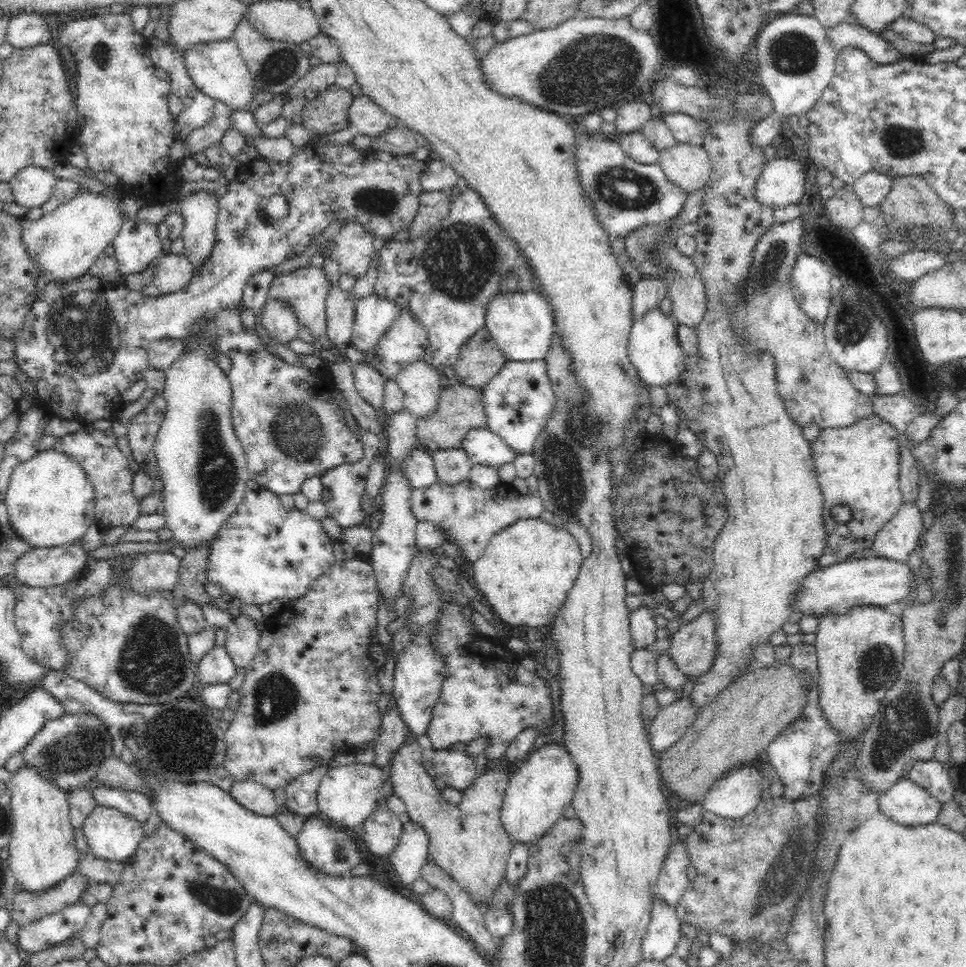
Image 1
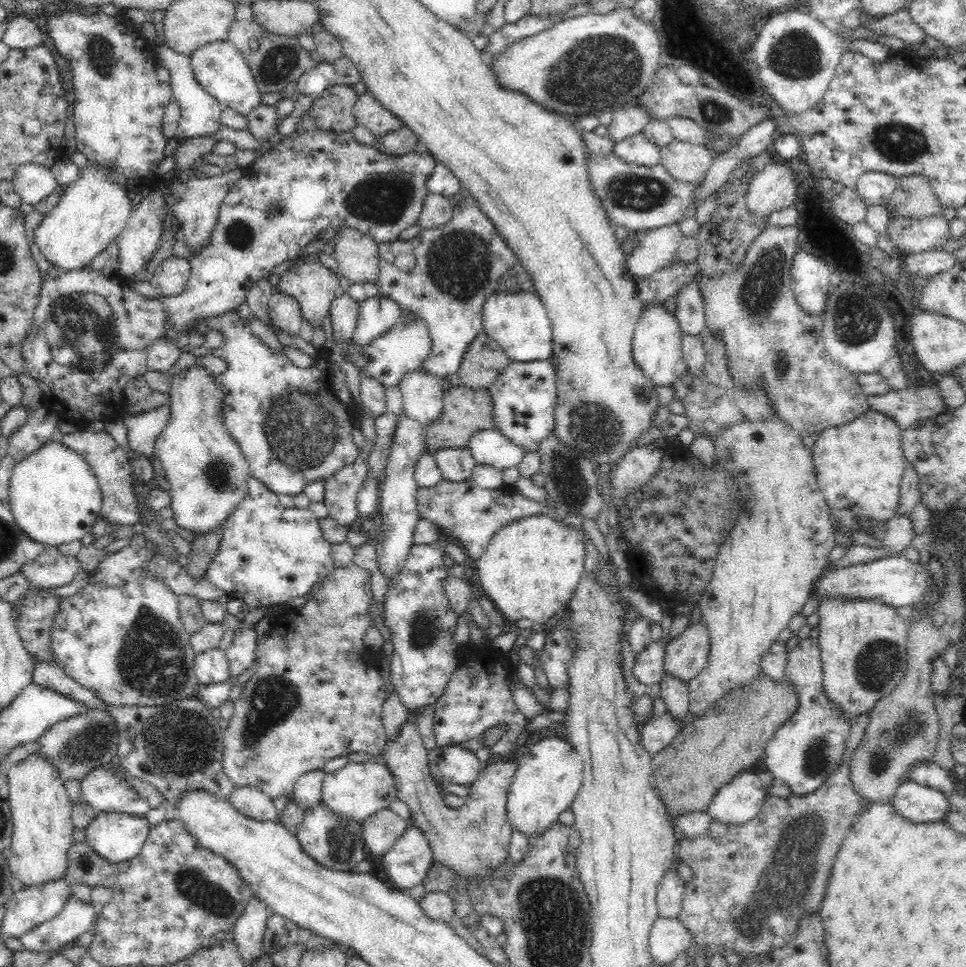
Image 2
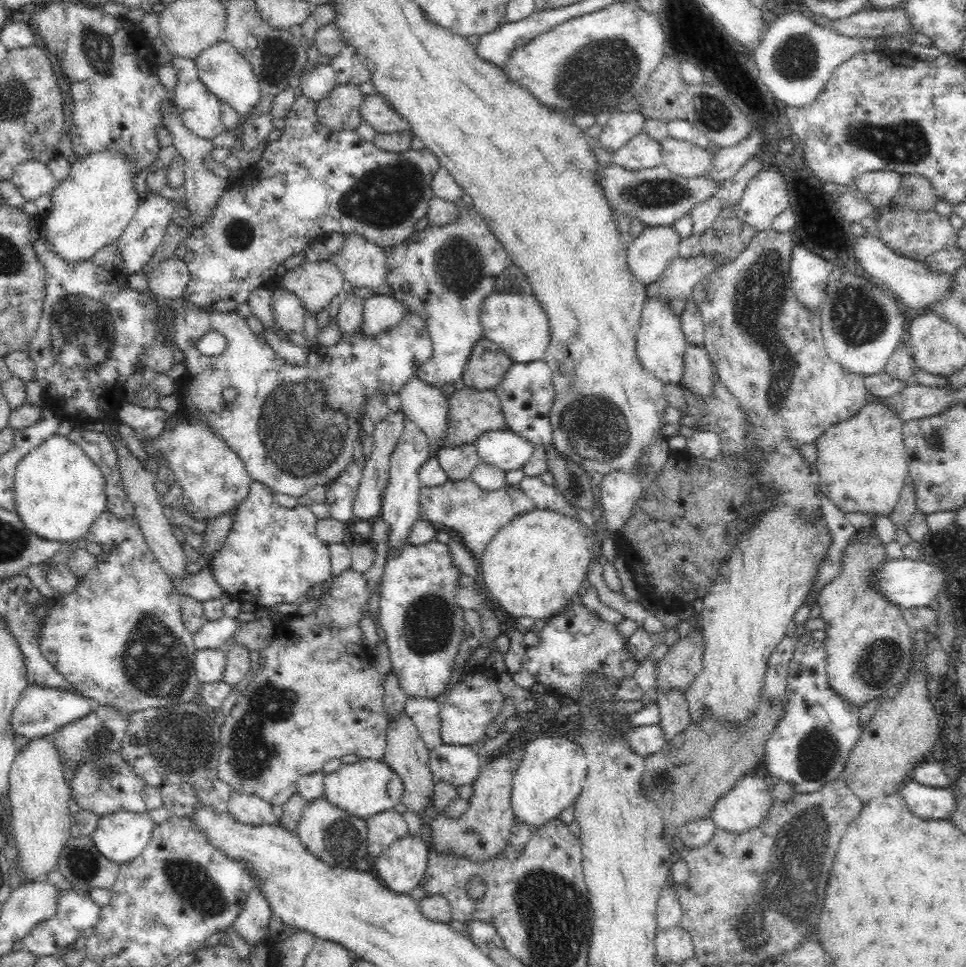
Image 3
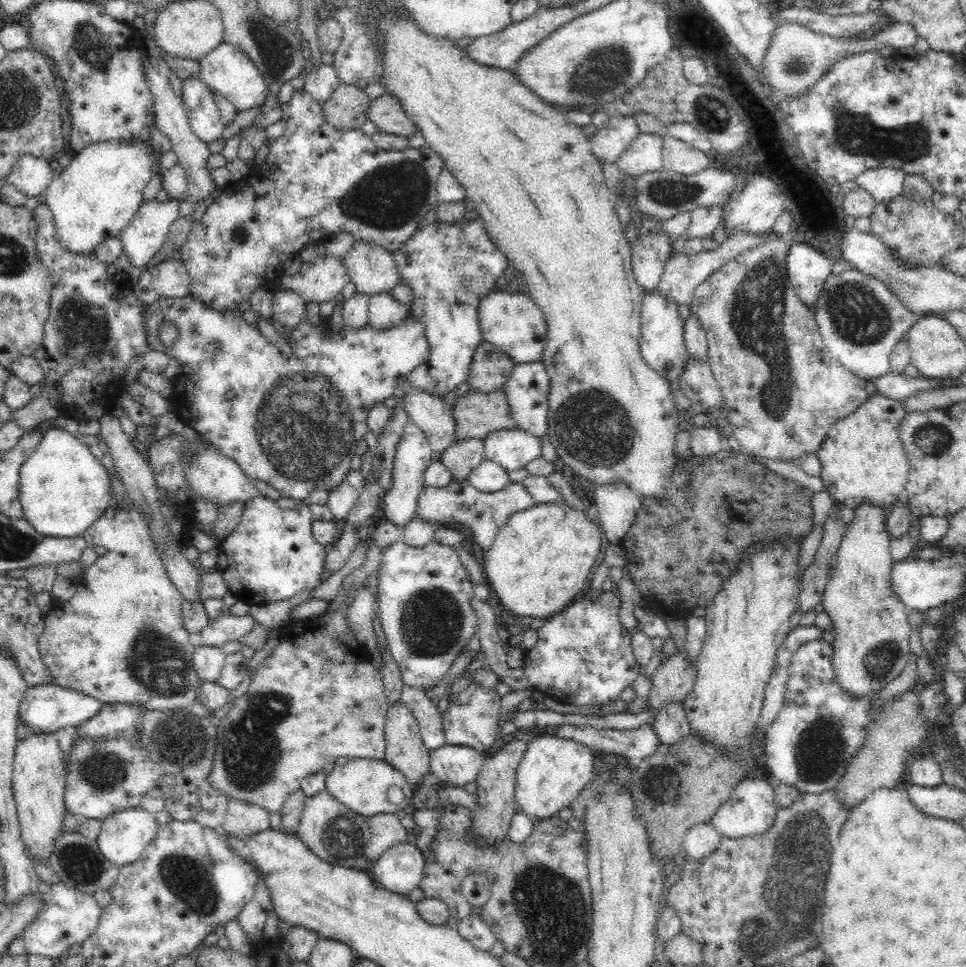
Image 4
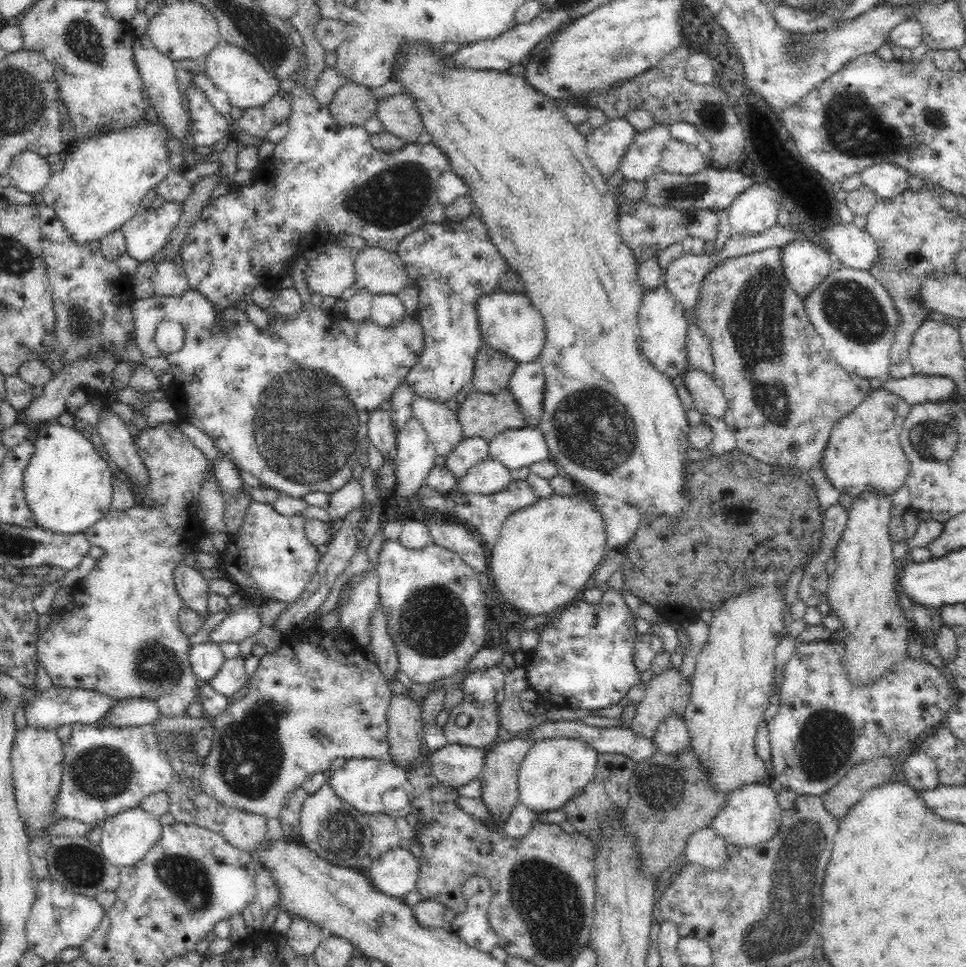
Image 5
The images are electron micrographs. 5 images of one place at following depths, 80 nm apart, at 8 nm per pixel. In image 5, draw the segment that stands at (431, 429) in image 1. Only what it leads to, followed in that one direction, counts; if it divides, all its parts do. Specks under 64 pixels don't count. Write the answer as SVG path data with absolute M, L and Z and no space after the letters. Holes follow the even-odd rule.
M504 389L496 394L468 391L457 412L464 438L481 436L492 440L508 429L524 428L527 420L515 396Z

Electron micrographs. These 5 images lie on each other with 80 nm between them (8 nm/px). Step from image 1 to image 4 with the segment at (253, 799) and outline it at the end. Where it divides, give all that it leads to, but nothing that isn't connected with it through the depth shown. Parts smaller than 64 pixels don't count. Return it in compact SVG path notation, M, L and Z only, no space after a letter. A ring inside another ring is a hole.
M229 799L222 832L234 836L237 840L248 840L253 834L269 829L270 813L258 805Z

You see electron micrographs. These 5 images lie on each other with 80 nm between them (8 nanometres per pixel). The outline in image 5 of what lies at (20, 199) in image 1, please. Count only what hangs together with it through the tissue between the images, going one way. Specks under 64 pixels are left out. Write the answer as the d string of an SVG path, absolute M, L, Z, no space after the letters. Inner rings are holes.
M28 150L11 159L7 172L14 188L32 195L46 186L51 175L45 158Z

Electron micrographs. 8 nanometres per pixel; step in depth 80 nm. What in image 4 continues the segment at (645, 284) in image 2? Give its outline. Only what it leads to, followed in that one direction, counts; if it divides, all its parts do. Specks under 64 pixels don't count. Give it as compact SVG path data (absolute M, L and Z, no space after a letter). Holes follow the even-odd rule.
M736 232L727 236L726 240L723 240L722 244L718 248L714 248L714 250L704 250L693 255L682 252L665 262L657 289L661 290L662 294L668 296L678 305L690 305L695 288L699 284L702 284L710 273L720 268L723 264L726 264L729 260L736 258L740 253L752 250L755 246L765 243L766 240L768 240L768 237L758 236L748 232Z

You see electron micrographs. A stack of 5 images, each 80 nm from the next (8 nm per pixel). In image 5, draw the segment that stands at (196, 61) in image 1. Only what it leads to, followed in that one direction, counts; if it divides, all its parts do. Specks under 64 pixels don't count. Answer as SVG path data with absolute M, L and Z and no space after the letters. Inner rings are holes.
M221 43L203 59L206 76L229 99L231 106L254 109L264 106L281 91L277 74L272 74L251 52L241 46Z

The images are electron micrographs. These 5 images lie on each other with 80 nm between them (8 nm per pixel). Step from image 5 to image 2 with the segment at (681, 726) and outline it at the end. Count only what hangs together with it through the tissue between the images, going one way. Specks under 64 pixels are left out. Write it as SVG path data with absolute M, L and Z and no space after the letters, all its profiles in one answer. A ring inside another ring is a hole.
M663 675L662 680L659 682L660 686L660 698L666 706L666 714L670 714L670 717L680 723L683 718L689 713L689 692L686 688L686 683L680 679L676 679L670 675Z

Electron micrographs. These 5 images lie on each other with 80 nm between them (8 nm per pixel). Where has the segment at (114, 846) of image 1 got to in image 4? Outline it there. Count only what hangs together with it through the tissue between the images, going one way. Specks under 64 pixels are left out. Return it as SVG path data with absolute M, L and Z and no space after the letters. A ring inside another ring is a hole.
M140 806L128 808L102 821L97 844L112 864L118 867L132 864L154 841L158 827L156 815Z

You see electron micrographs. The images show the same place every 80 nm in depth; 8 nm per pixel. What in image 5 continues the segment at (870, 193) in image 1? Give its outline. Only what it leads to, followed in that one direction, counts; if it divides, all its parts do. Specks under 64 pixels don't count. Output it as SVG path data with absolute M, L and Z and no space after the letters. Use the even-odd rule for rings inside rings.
M890 162L874 164L860 173L862 183L868 185L880 199L890 198L908 189L909 175L905 168Z

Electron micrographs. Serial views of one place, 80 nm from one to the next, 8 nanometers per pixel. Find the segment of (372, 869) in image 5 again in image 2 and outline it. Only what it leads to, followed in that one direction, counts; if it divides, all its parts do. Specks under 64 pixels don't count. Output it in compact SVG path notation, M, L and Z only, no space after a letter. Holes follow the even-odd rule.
M416 825L408 827L401 835L380 859L393 888L407 892L422 884L433 864L433 854L425 834Z

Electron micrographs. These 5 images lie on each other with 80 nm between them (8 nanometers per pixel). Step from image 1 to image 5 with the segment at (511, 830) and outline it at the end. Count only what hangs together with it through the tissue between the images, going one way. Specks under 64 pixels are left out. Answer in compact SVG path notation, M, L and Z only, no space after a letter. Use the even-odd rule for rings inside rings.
M562 736L532 742L519 768L519 802L533 813L563 808L576 792L592 782L598 755L591 744L576 737Z

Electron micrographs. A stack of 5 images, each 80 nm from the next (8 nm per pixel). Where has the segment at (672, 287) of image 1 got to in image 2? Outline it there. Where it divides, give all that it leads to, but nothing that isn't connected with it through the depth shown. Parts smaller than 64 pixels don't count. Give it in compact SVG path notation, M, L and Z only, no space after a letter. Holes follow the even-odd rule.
M698 278L684 285L676 297L677 309L674 313L681 331L686 335L700 337L701 332L705 330L705 310L698 289Z

